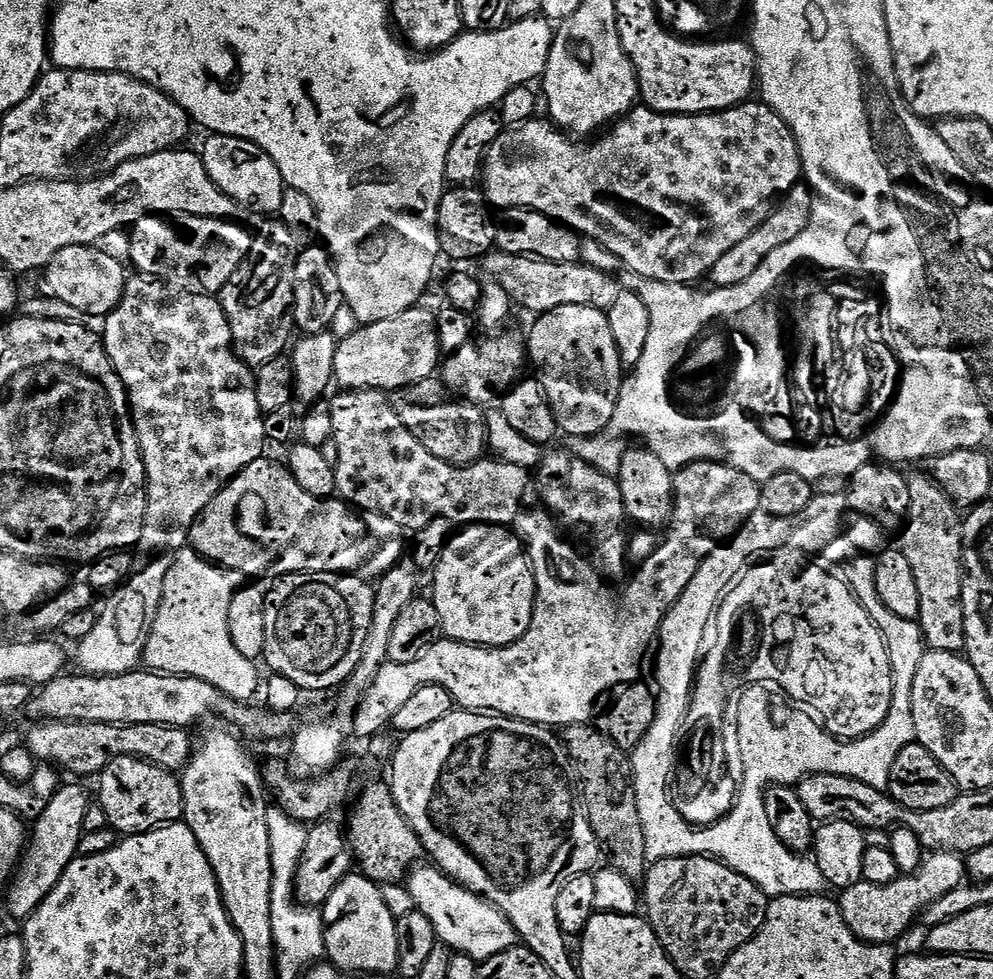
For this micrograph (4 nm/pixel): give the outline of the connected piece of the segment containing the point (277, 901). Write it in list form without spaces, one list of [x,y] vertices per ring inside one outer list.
[[[272,806],[268,809],[268,825],[270,826],[270,866],[272,867],[272,885],[270,886],[270,922],[274,930],[274,938],[276,939],[277,949],[282,950],[282,956],[288,960],[312,960],[308,962],[320,962],[325,959],[326,953],[324,951],[324,917],[315,908],[309,908],[305,905],[296,902],[296,875],[298,874],[298,866],[304,857],[306,850],[306,840],[308,838],[308,828],[301,824],[300,821],[295,820],[290,814],[283,812],[279,806]]]

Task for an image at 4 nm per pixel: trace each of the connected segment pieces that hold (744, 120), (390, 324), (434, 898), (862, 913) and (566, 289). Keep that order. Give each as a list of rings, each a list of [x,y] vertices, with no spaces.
[[[745,102],[737,104],[735,108],[728,108],[725,112],[710,112],[698,116],[656,112],[647,106],[637,106],[627,116],[617,120],[614,126],[609,127],[603,134],[597,135],[595,139],[588,142],[593,142],[593,144],[577,142],[569,133],[557,128],[551,119],[528,120],[522,125],[505,131],[500,139],[492,143],[492,149],[484,158],[482,191],[488,197],[488,202],[493,209],[529,208],[535,212],[546,214],[551,220],[559,220],[561,224],[579,232],[581,237],[587,238],[589,241],[591,241],[590,239],[597,240],[610,255],[617,256],[634,275],[641,276],[641,281],[692,286],[695,285],[695,280],[700,280],[703,276],[705,279],[724,254],[730,254],[730,250],[734,250],[734,246],[738,246],[740,242],[750,238],[750,234],[754,234],[766,222],[773,209],[802,180],[800,147],[795,134],[792,133],[792,128],[767,104],[752,103]]]
[[[417,306],[394,318],[359,327],[358,332],[337,345],[335,383],[341,384],[341,389],[354,392],[371,390],[392,394],[411,384],[433,379],[442,364],[436,317],[437,313]]]
[[[417,866],[412,869],[406,880],[406,887],[416,903],[415,911],[426,914],[426,918],[430,918],[436,931],[437,941],[445,949],[466,955],[471,960],[483,962],[517,947],[518,937],[514,926],[489,900],[475,896],[473,892],[463,888],[439,868],[424,867]]]
[[[933,852],[925,859],[923,866],[913,874],[901,875],[899,880],[887,884],[886,886],[874,886],[870,882],[861,880],[860,883],[843,889],[839,893],[838,903],[842,910],[842,918],[846,918],[846,924],[850,930],[860,940],[867,944],[887,944],[895,945],[895,940],[911,926],[915,920],[919,921],[922,914],[927,911],[932,904],[938,902],[944,894],[950,894],[959,884],[966,880],[966,860],[959,852]]]
[[[493,250],[483,257],[482,264],[492,276],[497,276],[499,287],[510,298],[535,314],[558,310],[558,306],[590,306],[608,309],[618,302],[622,285],[608,272],[600,268],[591,268],[588,262],[578,264],[559,264],[549,260],[539,260],[536,256],[511,256],[499,250]]]

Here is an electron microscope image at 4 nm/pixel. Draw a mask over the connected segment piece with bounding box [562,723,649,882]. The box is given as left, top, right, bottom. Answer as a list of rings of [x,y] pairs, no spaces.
[[[591,723],[572,724],[563,729],[562,739],[564,749],[568,751],[568,757],[573,762],[578,784],[584,787],[582,792],[582,804],[588,814],[588,821],[592,823],[592,829],[600,839],[601,845],[612,855],[611,863],[628,880],[639,881],[645,875],[646,865],[649,863],[646,854],[646,834],[642,830],[642,818],[638,814],[638,802],[636,801],[636,786],[632,775],[632,761],[629,753],[623,750],[611,740],[599,727],[592,728]]]

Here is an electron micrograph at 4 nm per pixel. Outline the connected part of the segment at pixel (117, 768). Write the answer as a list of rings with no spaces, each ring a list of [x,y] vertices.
[[[125,756],[112,767],[104,769],[98,777],[98,783],[99,807],[106,810],[109,825],[125,837],[138,836],[141,832],[151,832],[153,828],[162,828],[184,819],[184,791],[180,780],[149,760]]]

